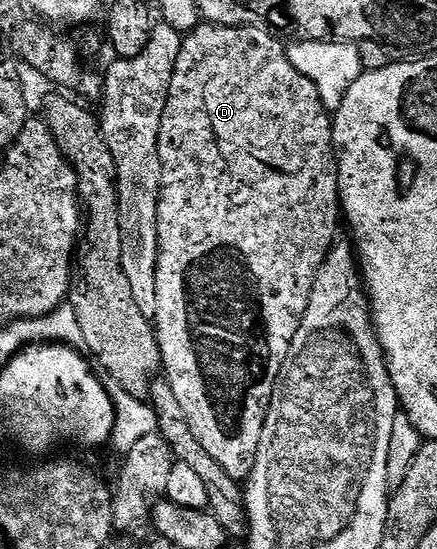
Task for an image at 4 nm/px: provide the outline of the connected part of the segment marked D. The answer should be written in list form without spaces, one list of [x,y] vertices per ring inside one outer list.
[[[202,21],[183,38],[180,57],[176,57],[176,69],[172,73],[172,85],[160,125],[160,161],[162,188],[158,198],[156,313],[152,322],[162,354],[164,377],[172,385],[172,393],[176,393],[180,409],[184,409],[184,417],[188,417],[188,425],[192,425],[196,441],[204,445],[205,451],[227,471],[228,477],[245,481],[250,478],[254,467],[254,455],[264,433],[274,386],[296,337],[296,329],[300,329],[300,321],[308,309],[312,285],[339,238],[338,153],[334,145],[332,115],[326,109],[317,85],[292,65],[287,48],[277,34],[257,25],[225,27],[220,23]]]

